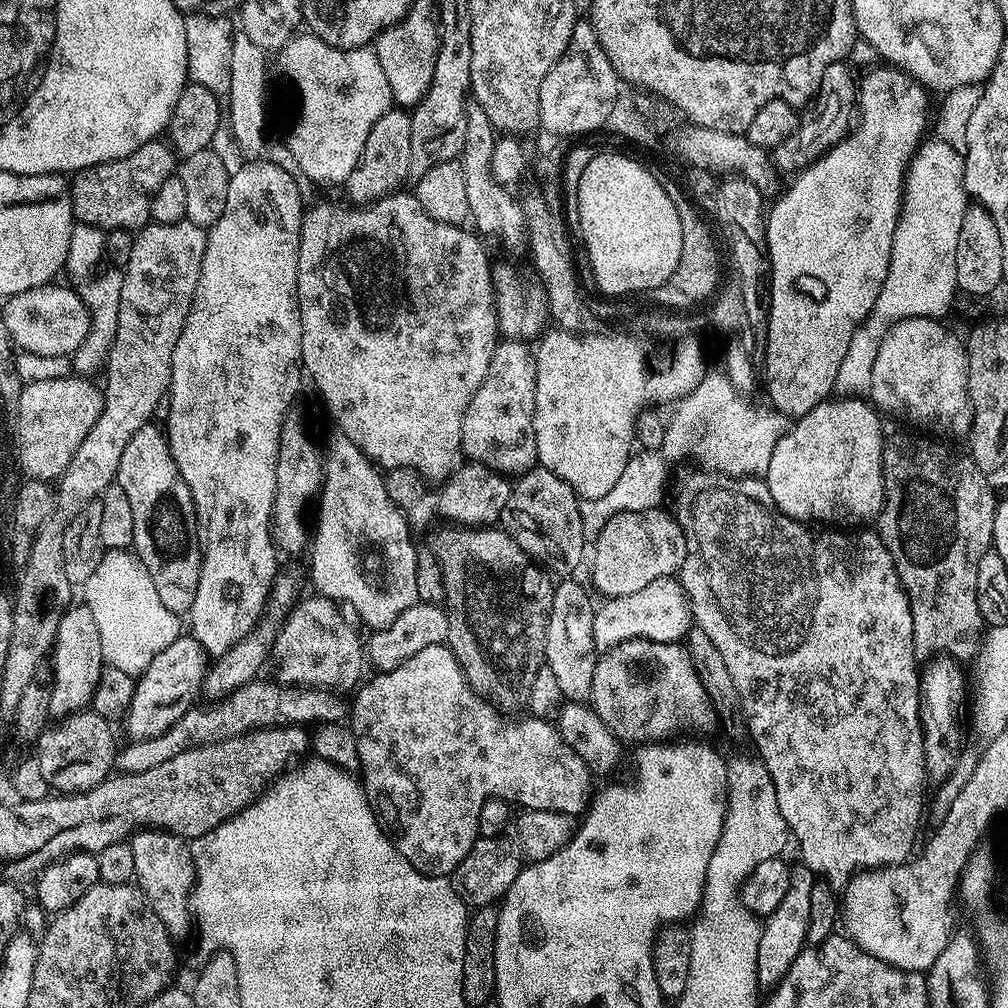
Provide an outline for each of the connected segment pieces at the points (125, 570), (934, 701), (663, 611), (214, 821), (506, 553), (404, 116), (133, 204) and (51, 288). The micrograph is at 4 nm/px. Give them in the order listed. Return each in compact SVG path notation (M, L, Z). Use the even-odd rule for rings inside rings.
M105 551L98 570L82 585L82 592L83 603L94 614L94 622L98 622L105 665L126 670L133 678L143 674L153 658L182 634L181 617L162 606L150 574L131 551Z
M945 660L942 664L932 665L928 672L921 675L920 682L920 726L923 732L924 744L924 766L925 773L936 782L943 781L954 768L957 761L962 741L960 742L960 710L962 704L966 702L968 696L968 684L964 682L964 676L957 663L950 660Z
M663 576L644 586L637 593L624 596L613 596L605 599L601 607L595 609L594 642L597 651L605 652L626 640L648 639L664 643L677 643L688 630L691 629L692 620L689 615L690 605L679 579Z
M260 726L251 732L243 732L241 736L235 736L234 738L230 738L229 740L219 740L216 744L198 744L196 747L191 748L190 750L186 750L182 754L177 754L175 758L170 758L166 762L162 762L162 766L153 766L151 770L142 770L141 772L126 772L123 774L113 774L108 777L107 780L102 781L98 786L94 786L90 790L86 790L85 792L74 792L71 794L62 794L62 802L60 804L66 804L66 806L62 806L62 810L78 810L78 820L84 820L84 830L82 830L82 838L80 838L80 830L72 830L70 832L70 844L66 845L67 853L69 852L101 852L106 846L110 846L111 844L119 844L121 842L127 841L129 837L131 837L132 833L143 829L145 826L150 828L159 828L162 832L172 832L176 836L184 837L185 841L191 842L197 840L199 836L202 834L206 834L210 830L214 830L218 827L219 824L228 820L232 816L237 816L244 807L248 804L254 803L264 791L265 788L268 787L269 784L272 783L273 780L276 779L277 776L284 775L286 769L289 767L288 764L291 760L299 761L301 757L305 755L303 754L310 748L310 736L307 731L303 727L300 726Z
M444 526L432 536L430 551L436 556L436 561L440 563L442 578L444 579L444 598L446 601L446 611L448 614L448 639L447 647L451 648L456 655L456 661L462 666L470 686L481 696L482 699L491 701L501 713L516 712L523 709L528 702L530 686L534 682L534 674L545 664L544 647L546 646L546 626L548 625L548 611L552 604L552 590L554 580L551 575L535 560L529 558L522 552L519 546L512 541L508 535L496 526Z
M396 106L386 114L382 114L382 118L378 118L378 122L374 122L374 126L370 130L370 138L366 138L366 146L362 150L360 161L346 181L348 196L352 199L353 205L372 204L384 196L390 196L403 185L400 184L403 180L409 179L411 121L411 115L405 109Z
M157 138L146 142L142 146L138 146L138 150L134 150L128 156L123 156L117 160L111 160L105 164L96 164L92 168L82 168L79 172L75 173L70 180L70 191L72 193L72 214L73 217L81 224L89 224L90 226L98 226L105 230L139 230L144 227L145 224L149 223L153 219L152 216L152 199L160 192L160 187L167 182L168 179L173 179L174 173L178 168L178 156L177 153L173 152L171 147L163 139Z
M49 282L22 290L22 294L14 294L3 301L4 316L2 323L6 326L8 336L12 339L13 345L24 352L33 352L36 356L65 356L71 357L82 346L86 334L90 330L92 317L88 314L88 307L84 305L84 297L79 291L72 288L63 288L60 282Z

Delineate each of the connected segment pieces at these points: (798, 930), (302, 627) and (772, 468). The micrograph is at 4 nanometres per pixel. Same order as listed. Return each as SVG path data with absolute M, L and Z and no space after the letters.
M802 862L791 865L790 890L782 897L782 902L770 915L763 917L758 938L758 982L761 989L771 990L790 970L794 958L806 947L807 930L810 917L810 892L813 890L818 877Z
M312 594L309 600L302 600L291 609L280 625L280 632L271 646L270 664L276 667L275 679L281 685L297 688L355 689L361 683L360 671L366 668L361 633L346 626L337 601L319 594Z
M829 398L822 401L814 410L810 410L805 416L799 417L795 421L793 428L788 434L781 438L774 447L774 452L770 457L770 464L766 473L768 489L774 498L776 508L782 514L801 522L813 522L812 520L829 520L832 526L856 526L859 520L875 521L879 516L882 506L884 505L884 447L886 445L886 435L880 429L880 420L882 416L879 411L867 399L864 398L840 398L836 400Z

